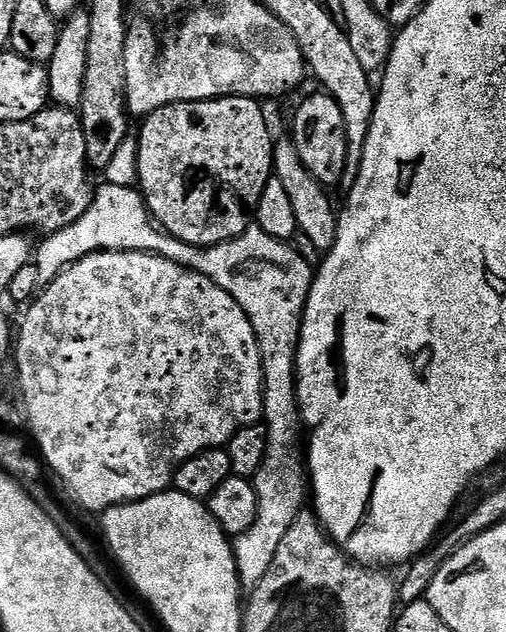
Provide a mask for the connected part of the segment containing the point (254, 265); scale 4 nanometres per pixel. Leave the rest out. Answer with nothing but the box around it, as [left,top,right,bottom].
[33,135,313,591]

